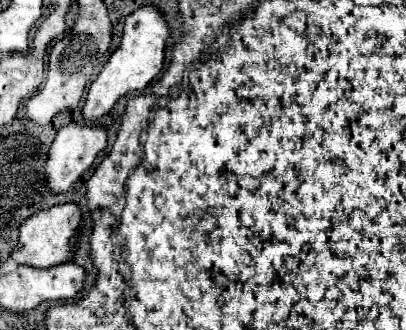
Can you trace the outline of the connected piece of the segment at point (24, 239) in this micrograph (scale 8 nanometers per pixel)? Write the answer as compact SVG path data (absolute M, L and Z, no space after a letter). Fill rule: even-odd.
M58 204L50 210L36 212L28 220L20 224L20 236L18 244L12 250L10 258L18 264L32 266L32 268L52 268L64 262L70 262L70 246L72 246L72 236L76 234L80 226L80 208L76 204Z

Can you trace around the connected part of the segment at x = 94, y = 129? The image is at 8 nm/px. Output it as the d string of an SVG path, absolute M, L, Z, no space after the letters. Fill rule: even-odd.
M68 124L62 126L48 150L46 158L46 190L50 194L64 194L96 160L96 156L106 148L106 130L102 126L90 124Z

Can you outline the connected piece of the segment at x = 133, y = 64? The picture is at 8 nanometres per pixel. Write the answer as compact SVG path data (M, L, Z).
M144 6L134 10L130 16L126 16L120 46L110 54L106 66L102 68L98 78L92 82L86 96L86 104L82 108L82 118L90 122L98 120L116 104L120 96L126 96L128 92L144 90L162 68L166 38L168 38L168 26L158 8Z

